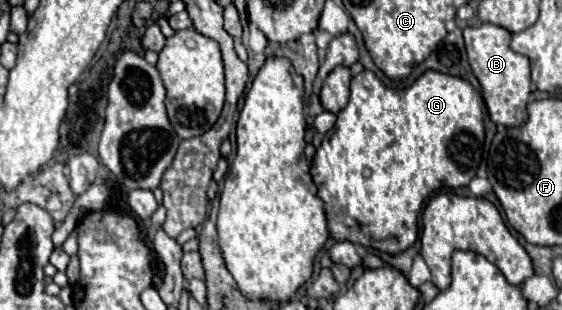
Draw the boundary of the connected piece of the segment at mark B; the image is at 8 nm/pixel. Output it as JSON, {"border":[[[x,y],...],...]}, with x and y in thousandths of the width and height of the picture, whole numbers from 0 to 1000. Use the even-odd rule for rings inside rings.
{"border":[[[856,74],[849,87],[827,87],[824,119],[827,119],[835,210],[856,268],[858,310],[874,390],[899,410],[931,403],[940,377],[941,310],[950,290],[945,242],[941,242],[941,190],[927,171],[916,171],[906,152],[909,106],[888,81]]]}

